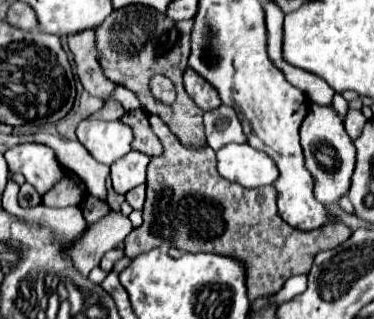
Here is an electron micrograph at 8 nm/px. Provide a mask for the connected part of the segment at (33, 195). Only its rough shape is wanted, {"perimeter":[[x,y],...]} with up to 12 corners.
{"perimeter":[[23,183],[19,189],[19,205],[35,207],[41,197],[35,187]]}

